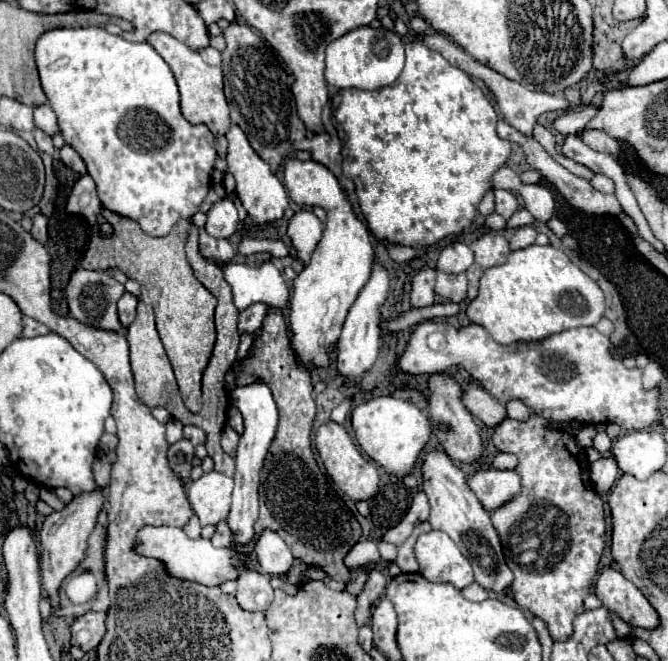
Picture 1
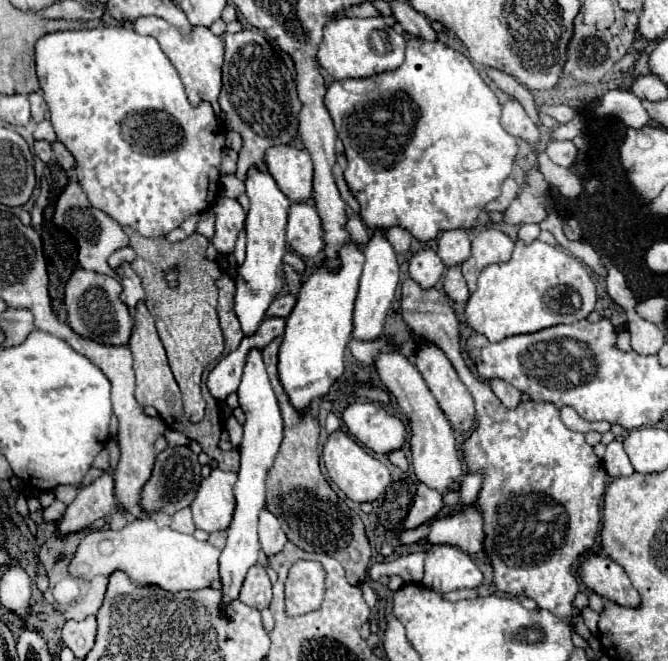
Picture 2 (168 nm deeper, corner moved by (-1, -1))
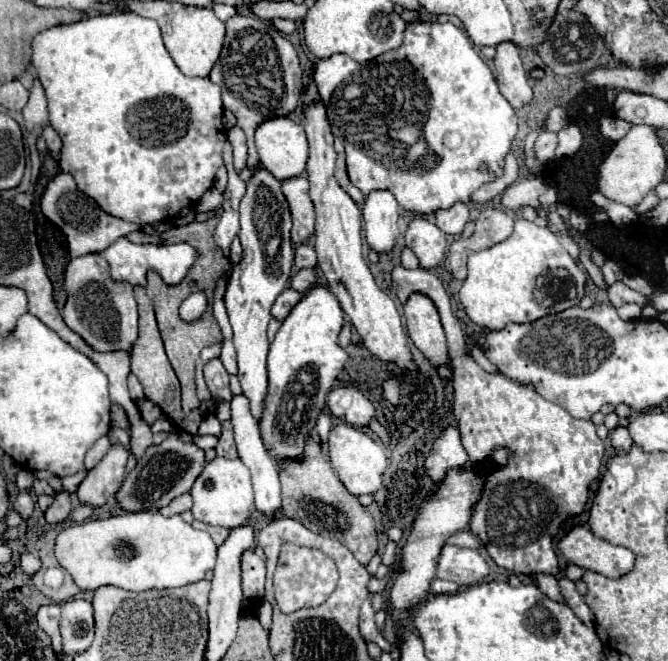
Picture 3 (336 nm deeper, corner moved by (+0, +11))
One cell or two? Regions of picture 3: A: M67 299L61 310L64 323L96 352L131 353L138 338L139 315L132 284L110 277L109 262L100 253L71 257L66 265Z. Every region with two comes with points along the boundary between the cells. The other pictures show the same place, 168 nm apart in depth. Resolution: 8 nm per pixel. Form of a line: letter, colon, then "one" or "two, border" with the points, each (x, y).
A: one

